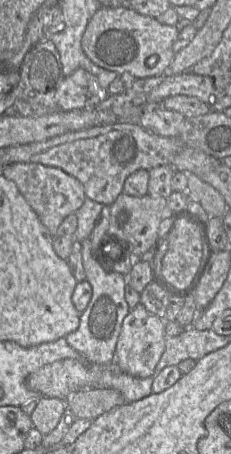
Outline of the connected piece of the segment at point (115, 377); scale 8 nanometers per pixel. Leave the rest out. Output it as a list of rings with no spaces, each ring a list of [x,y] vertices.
[[[102,371],[98,387],[109,387],[119,391],[126,402],[141,400],[152,392],[153,377],[139,378],[123,372]]]

